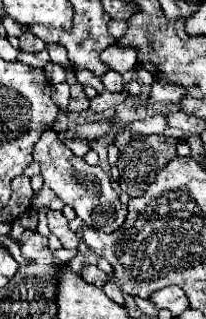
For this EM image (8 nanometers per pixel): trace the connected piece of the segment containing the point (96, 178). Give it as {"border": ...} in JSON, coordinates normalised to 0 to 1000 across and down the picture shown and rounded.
{"border":[[[238,404],[199,423],[160,473],[160,498],[199,517],[218,580],[248,586],[306,636],[345,643],[364,668],[413,693],[413,705],[481,718],[500,730],[549,730],[597,705],[617,680],[617,649],[587,643],[578,611],[539,586],[529,549],[490,524],[442,524],[413,511],[403,492],[354,486],[354,473],[286,442],[267,404]]]}

